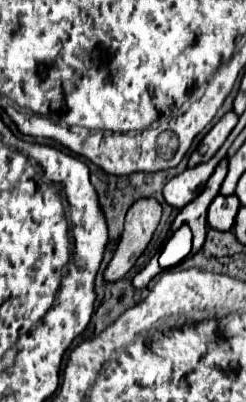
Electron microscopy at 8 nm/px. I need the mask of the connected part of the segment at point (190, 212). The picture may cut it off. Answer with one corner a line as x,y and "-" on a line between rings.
223,160
223,162
215,168
215,172
211,174
211,180
209,180
207,186
203,188
203,192
201,192
191,204
187,204
187,208
183,208
183,210
175,216
173,224
171,224
171,232
175,232
177,228
181,228
183,224
187,224
187,226
191,228
191,232
193,232
193,250
191,250
191,254
195,254
195,252
203,246
203,242
205,242
205,232
207,232
207,222
205,222
205,218
207,218
207,208
209,208
211,200
219,194
219,186
221,186
225,174
227,174
227,160

